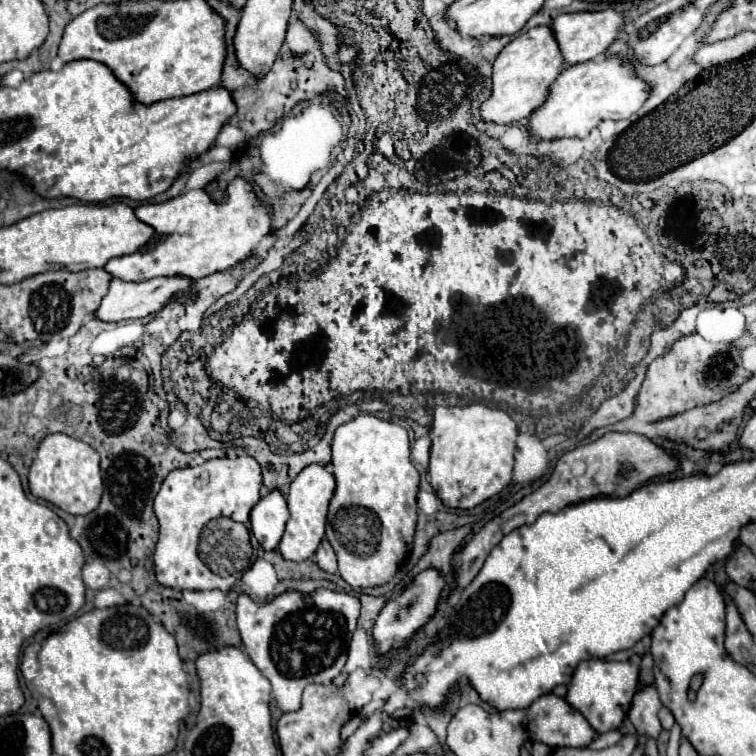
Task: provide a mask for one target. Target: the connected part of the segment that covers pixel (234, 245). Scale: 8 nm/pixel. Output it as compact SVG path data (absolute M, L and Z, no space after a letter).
M234 178L228 184L226 194L228 198L224 202L214 202L204 188L198 188L160 204L138 206L136 216L156 230L154 240L150 240L140 250L140 256L134 252L112 258L104 270L108 270L114 278L130 282L172 274L184 274L188 278L200 280L240 264L252 254L262 236L268 234L274 212L256 196L254 188L244 178Z

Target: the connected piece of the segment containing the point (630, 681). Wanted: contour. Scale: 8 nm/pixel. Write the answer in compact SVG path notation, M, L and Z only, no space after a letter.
M632 656L626 662L608 662L608 660L598 660L598 658L584 660L576 666L576 680L572 674L566 700L588 720L588 724L598 734L616 730L620 728L630 708L632 694L636 692L638 670L640 670L640 656Z

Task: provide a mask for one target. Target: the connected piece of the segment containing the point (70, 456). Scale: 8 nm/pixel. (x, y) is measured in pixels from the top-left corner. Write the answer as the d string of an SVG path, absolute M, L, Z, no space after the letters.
M66 434L46 436L38 450L36 458L28 472L28 488L36 498L42 498L64 512L70 514L90 514L102 496L102 476L100 476L100 456L96 450L76 438Z

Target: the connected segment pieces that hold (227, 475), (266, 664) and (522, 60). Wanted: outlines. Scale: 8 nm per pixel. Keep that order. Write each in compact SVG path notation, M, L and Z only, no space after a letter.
M242 454L238 458L216 458L202 466L172 470L162 482L160 492L154 498L154 514L160 522L160 536L154 550L156 580L162 586L178 590L222 590L228 592L240 574L218 576L214 574L198 555L200 530L206 522L226 516L234 522L242 522L250 530L250 510L260 500L260 466L258 462Z
M318 588L312 594L288 590L266 604L254 602L248 594L240 594L236 600L242 646L256 668L270 680L272 696L282 712L300 708L306 684L332 682L342 672L358 616L360 600L354 594L326 588Z
M536 26L516 36L494 62L492 96L482 104L482 118L498 124L524 122L548 100L550 84L556 82L562 70L566 70L566 62L550 26Z

